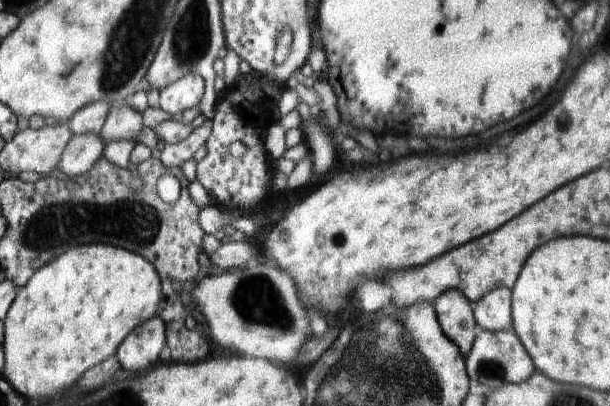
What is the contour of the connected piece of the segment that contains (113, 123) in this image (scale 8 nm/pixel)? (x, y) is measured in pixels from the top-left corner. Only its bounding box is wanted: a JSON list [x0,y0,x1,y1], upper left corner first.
[99,102,142,143]

